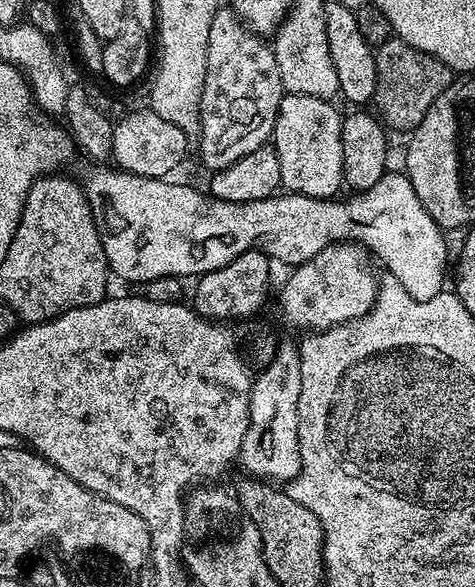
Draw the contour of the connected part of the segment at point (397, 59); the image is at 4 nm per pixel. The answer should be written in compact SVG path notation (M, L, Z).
M391 36L389 41L377 46L376 91L373 104L378 105L376 113L391 130L412 131L428 115L428 107L440 99L442 92L450 86L452 70L440 59L412 47L401 36Z

